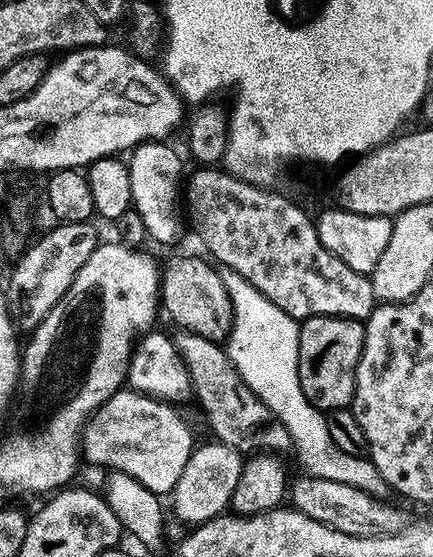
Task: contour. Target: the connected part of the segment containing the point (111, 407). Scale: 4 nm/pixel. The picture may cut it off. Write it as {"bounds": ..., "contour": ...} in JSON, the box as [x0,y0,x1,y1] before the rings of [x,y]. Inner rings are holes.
{"bounds":[83,391,198,496],"contour":[[[119,391],[88,422],[83,437],[83,458],[96,467],[109,467],[109,472],[130,476],[155,495],[171,496],[198,446],[192,427],[180,410],[179,406],[138,391]]]}

